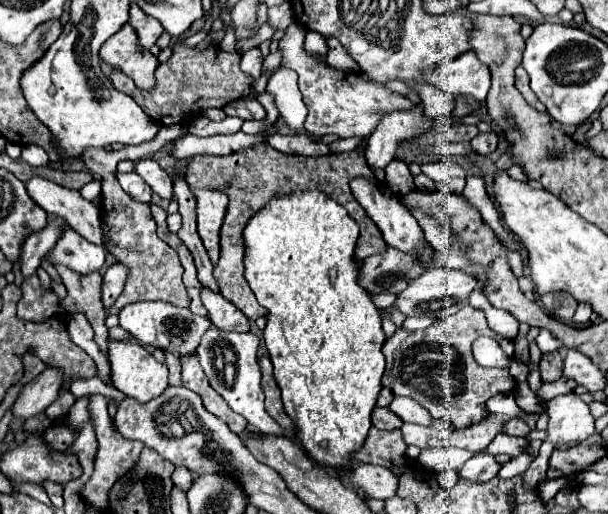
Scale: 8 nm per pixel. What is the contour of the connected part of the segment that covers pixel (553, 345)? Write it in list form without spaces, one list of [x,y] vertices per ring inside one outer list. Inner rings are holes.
[[[541,329],[539,337],[537,337],[537,343],[539,343],[541,353],[551,353],[551,351],[563,351],[565,349],[565,345],[557,337],[553,337],[547,329]]]

